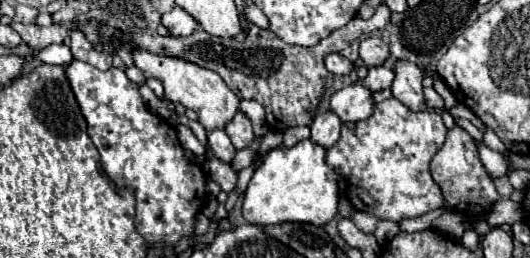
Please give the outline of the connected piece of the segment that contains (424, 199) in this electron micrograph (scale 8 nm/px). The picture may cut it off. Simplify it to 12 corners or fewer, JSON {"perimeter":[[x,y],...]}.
{"perimeter":[[399,100],[341,128],[327,164],[355,210],[443,206],[429,172],[447,128]]}

